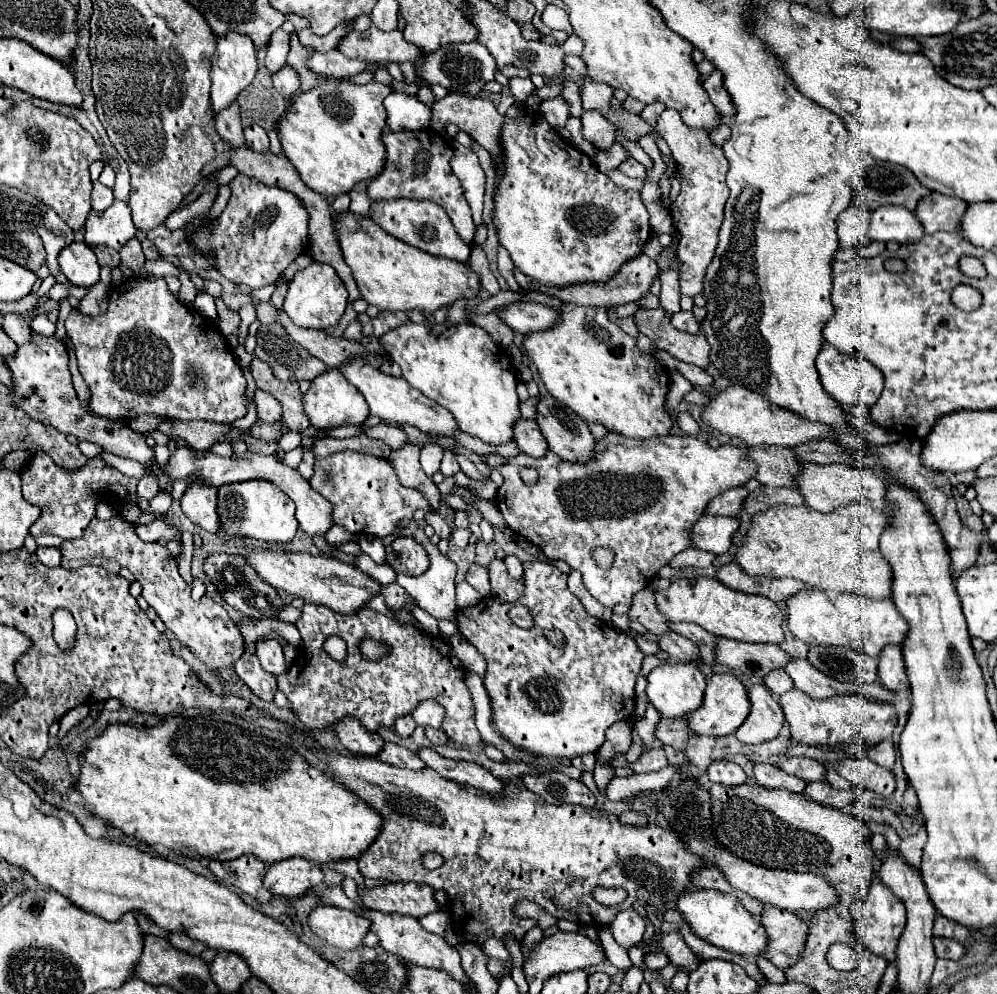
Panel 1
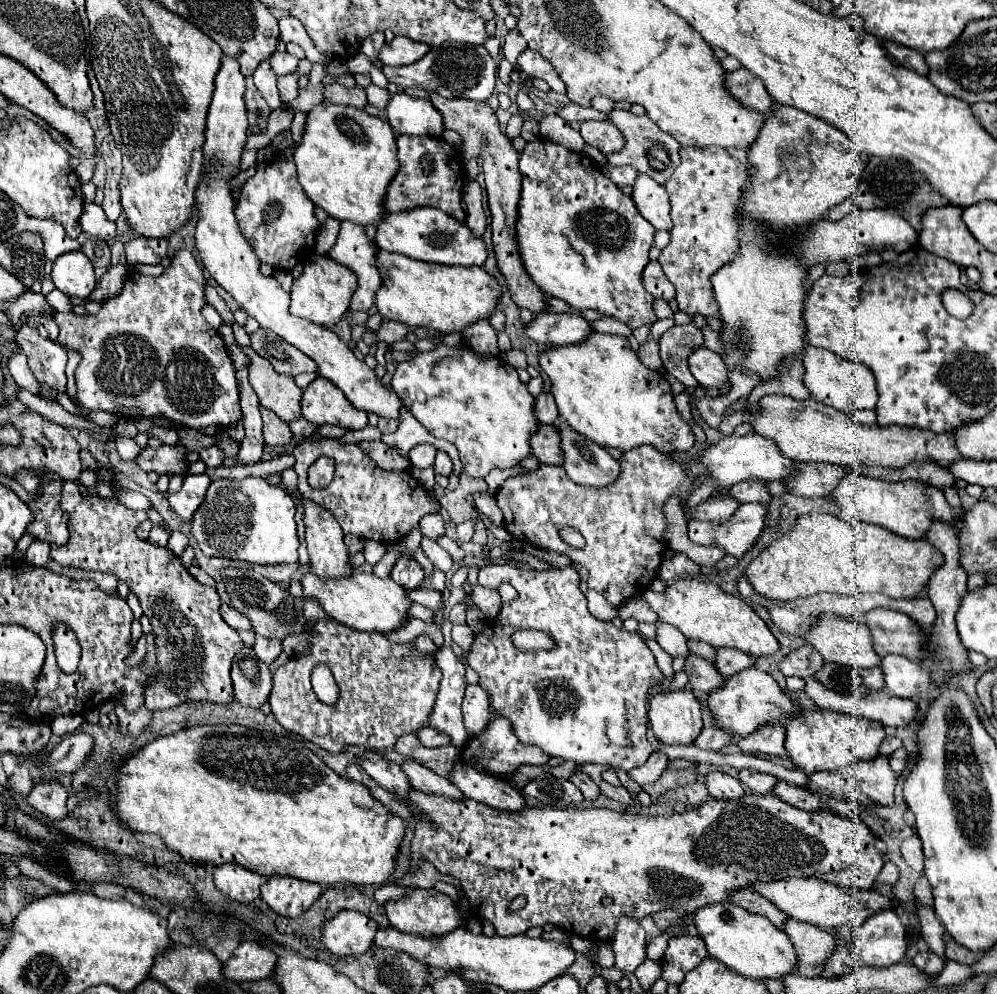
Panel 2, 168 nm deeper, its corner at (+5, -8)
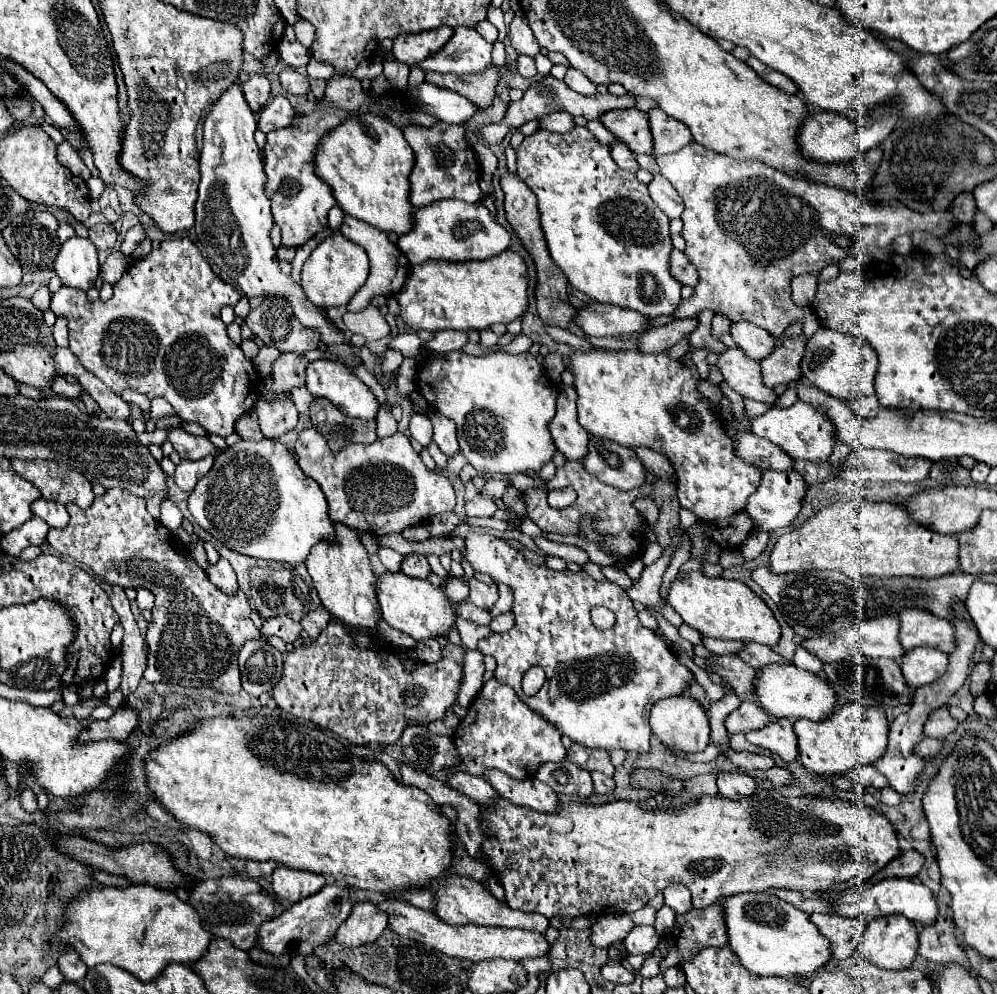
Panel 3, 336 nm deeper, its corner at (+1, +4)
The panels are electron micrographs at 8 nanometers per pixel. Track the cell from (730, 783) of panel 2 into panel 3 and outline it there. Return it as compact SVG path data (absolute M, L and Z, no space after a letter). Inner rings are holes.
M731 771L717 773L717 787L719 787L719 795L729 799L743 799L757 791L757 783L753 777Z

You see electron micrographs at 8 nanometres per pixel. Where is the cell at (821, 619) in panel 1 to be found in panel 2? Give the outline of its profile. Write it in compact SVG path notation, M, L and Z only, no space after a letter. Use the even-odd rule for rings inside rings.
M819 617L815 627L805 635L805 641L811 643L825 661L839 663L839 665L851 665L851 667L877 667L881 663L879 655L873 651L873 637L869 627L865 627L863 621L845 621L839 617Z

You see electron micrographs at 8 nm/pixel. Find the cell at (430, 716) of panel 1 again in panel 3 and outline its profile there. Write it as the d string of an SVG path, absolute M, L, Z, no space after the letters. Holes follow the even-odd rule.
M479 649L475 651L463 651L463 683L459 687L459 695L455 699L455 705L459 707L469 707L473 703L473 699L477 697L477 693L483 687L483 653L479 653Z

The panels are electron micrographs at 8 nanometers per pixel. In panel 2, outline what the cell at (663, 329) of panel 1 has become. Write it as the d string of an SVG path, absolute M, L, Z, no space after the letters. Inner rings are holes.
M699 347L697 351L693 351L693 355L689 357L689 367L691 367L693 377L703 387L721 389L729 381L727 365L723 363L723 359L717 353L709 351L707 347Z

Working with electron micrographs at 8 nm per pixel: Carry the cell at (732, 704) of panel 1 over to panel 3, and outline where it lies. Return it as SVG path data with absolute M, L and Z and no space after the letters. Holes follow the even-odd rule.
M795 665L761 667L755 675L753 695L755 695L755 703L759 703L759 707L763 707L763 711L767 711L775 719L779 719L779 717L789 717L789 719L805 717L805 719L819 721L819 719L831 715L833 705L835 705L835 693L827 685L827 681L817 677L817 675L811 675L807 671L801 671Z

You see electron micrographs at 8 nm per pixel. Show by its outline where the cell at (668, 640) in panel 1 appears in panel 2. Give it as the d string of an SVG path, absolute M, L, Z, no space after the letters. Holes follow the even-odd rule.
M693 653L687 655L685 671L689 673L689 685L695 693L707 693L709 695L725 685L725 677L715 669L715 665L703 657L693 655Z

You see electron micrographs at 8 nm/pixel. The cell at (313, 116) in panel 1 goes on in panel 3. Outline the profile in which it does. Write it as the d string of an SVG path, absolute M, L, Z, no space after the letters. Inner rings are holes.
M359 113L357 117L351 115L331 129L315 151L315 175L331 187L339 207L355 219L371 223L385 233L393 231L403 235L411 229L413 207L407 201L407 177L411 169L413 151L407 145L403 131L373 113Z

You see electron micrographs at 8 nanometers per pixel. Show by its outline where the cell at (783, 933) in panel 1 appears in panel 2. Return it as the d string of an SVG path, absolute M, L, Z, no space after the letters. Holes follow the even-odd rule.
M789 919L783 925L783 931L787 931L795 943L795 951L799 955L797 973L805 977L819 977L823 973L825 961L835 949L835 937L825 929L795 919Z

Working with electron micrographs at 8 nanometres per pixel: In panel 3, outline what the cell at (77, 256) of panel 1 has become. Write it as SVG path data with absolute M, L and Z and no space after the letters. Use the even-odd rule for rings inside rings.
M83 237L67 239L55 259L55 273L59 275L65 287L81 291L91 289L99 275L95 245Z

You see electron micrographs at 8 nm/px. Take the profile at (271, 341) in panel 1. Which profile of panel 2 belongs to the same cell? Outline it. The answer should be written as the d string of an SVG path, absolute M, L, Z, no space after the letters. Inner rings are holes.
M257 329L251 335L251 347L265 359L271 361L275 371L285 373L285 375L299 375L299 373L311 373L317 371L315 361L309 359L305 353L289 345L287 341L279 339L273 331Z

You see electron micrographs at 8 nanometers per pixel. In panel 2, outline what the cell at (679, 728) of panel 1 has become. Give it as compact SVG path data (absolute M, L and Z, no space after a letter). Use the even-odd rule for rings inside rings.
M705 727L699 737L695 739L695 745L701 749L711 749L711 751L721 751L725 745L731 743L735 735L721 729L721 727Z

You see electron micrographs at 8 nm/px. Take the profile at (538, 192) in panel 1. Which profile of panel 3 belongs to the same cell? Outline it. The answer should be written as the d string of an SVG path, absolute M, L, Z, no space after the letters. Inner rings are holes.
M575 127L573 131L559 135L559 133L551 133L545 129L539 129L537 133L533 133L531 137L525 137L523 143L517 149L517 175L529 185L529 189L537 195L537 207L541 213L541 229L545 233L545 241L547 241L547 249L551 259L557 263L557 267L563 271L563 275L567 275L567 281L573 289L587 293L591 299L595 299L597 303L611 303L611 305L619 305L625 309L633 309L645 317L659 317L659 315L671 315L679 301L681 301L681 283L677 283L671 275L669 275L669 253L671 253L671 239L669 239L669 219L665 213L659 211L659 207L655 207L655 203L649 197L647 185L639 183L635 173L623 171L615 165L615 161L609 155L609 147L601 145L595 141L595 137L587 131L587 127Z

